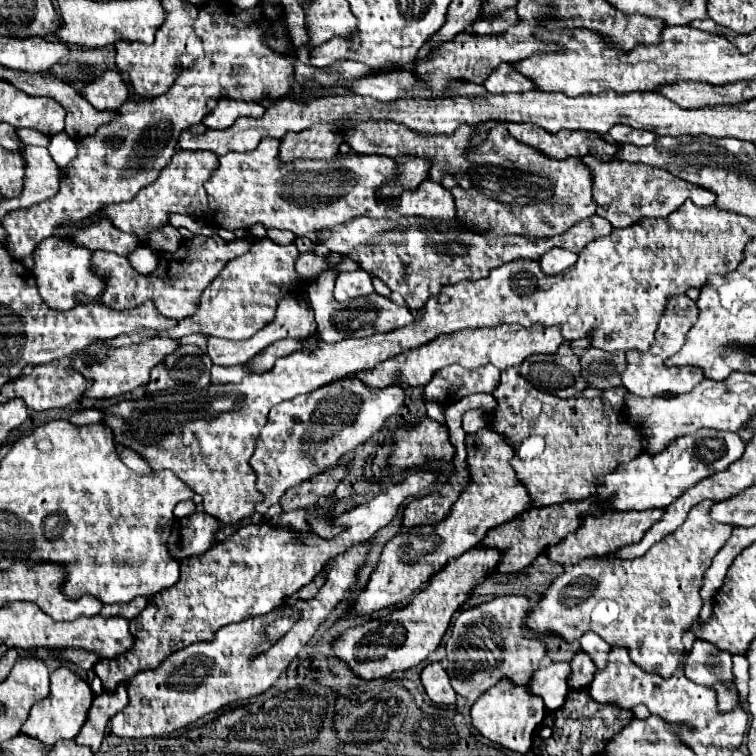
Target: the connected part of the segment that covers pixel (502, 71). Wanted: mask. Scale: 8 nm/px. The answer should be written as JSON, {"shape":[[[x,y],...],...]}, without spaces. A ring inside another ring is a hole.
{"shape":[[[500,65],[496,73],[492,73],[484,83],[488,93],[508,93],[508,91],[532,91],[532,81],[526,81],[526,77],[520,77],[512,65]]]}

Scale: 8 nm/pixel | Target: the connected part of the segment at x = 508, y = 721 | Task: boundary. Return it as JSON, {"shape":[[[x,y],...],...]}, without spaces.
{"shape":[[[510,681],[496,683],[470,709],[472,727],[482,737],[490,739],[492,743],[496,743],[496,745],[500,745],[504,749],[510,749],[510,751],[522,753],[522,755],[526,755],[530,751],[532,735],[534,735],[536,727],[542,723],[544,713],[546,713],[546,709],[544,709],[544,703],[540,701],[540,697],[530,697],[526,687],[510,685]]]}

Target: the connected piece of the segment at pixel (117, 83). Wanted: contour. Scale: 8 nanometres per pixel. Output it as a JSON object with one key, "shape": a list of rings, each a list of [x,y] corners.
{"shape":[[[104,71],[86,81],[80,95],[98,111],[116,111],[128,99],[128,87],[118,71]]]}

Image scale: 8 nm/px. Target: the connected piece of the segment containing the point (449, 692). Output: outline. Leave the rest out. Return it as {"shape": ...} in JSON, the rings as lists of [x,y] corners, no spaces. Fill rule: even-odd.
{"shape":[[[428,663],[422,669],[420,679],[422,679],[424,691],[428,693],[432,703],[448,705],[448,707],[452,707],[456,703],[456,693],[450,685],[450,677],[448,677],[448,673],[444,671],[444,667],[440,663]]]}

